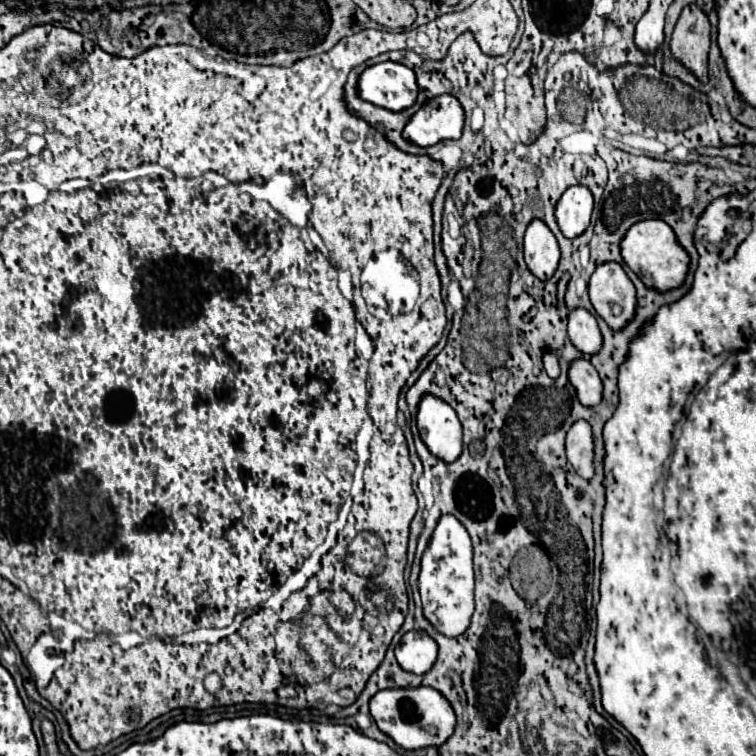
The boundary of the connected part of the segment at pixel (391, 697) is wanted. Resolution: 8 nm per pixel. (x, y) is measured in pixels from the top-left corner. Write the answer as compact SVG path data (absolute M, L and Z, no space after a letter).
M392 688L380 690L370 698L370 714L378 728L390 736L404 750L418 750L426 746L442 746L456 726L456 714L434 688Z

